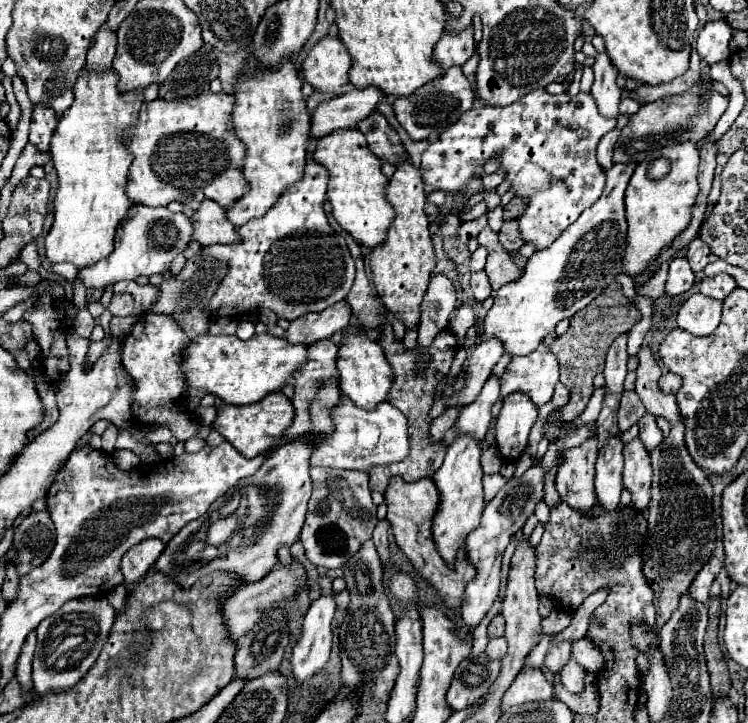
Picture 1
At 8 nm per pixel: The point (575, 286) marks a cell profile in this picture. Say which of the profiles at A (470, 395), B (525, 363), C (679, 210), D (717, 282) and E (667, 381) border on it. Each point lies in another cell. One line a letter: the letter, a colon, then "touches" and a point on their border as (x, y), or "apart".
A: touches (495, 338)
B: touches (529, 353)
C: touches (625, 217)
D: apart
E: apart

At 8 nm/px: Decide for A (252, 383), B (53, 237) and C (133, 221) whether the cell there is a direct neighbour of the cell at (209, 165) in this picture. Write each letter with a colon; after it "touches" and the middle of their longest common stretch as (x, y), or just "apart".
A: apart
B: touches (130, 153)
C: touches (148, 204)

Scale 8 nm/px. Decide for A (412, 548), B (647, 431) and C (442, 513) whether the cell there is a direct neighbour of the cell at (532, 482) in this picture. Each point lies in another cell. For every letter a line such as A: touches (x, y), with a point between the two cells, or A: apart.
A: touches (471, 579)
B: apart
C: touches (476, 528)

